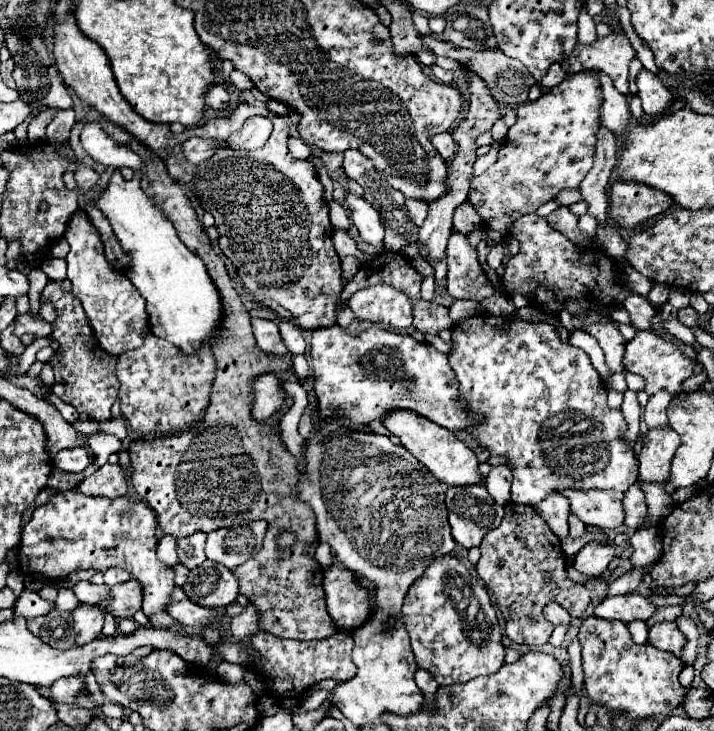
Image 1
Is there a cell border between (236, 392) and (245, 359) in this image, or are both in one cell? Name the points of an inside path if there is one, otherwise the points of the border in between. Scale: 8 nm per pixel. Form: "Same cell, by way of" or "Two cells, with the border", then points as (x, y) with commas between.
Same cell, by way of (232, 384)

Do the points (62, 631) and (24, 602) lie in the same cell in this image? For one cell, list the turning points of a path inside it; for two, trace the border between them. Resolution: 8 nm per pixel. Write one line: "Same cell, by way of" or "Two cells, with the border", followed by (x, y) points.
Two cells, with the border (27, 621), (33, 620), (34, 618), (40, 617), (41, 615), (56, 609)

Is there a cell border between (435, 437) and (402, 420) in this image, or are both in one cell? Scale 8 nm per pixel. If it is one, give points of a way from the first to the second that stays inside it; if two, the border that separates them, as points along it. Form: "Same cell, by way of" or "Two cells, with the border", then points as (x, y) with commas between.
Same cell, by way of (417, 436)

